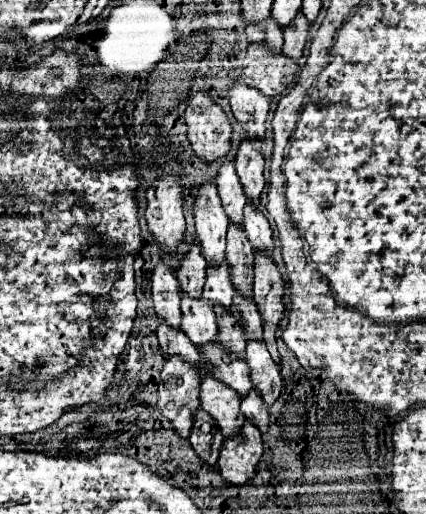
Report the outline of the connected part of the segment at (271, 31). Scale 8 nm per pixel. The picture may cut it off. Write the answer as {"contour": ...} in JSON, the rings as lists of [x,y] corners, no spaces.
{"contour":[[[268,17],[262,23],[256,25],[246,25],[246,41],[248,45],[252,43],[266,43],[270,53],[280,53],[282,49],[282,29],[278,29],[276,21],[272,17]]]}

